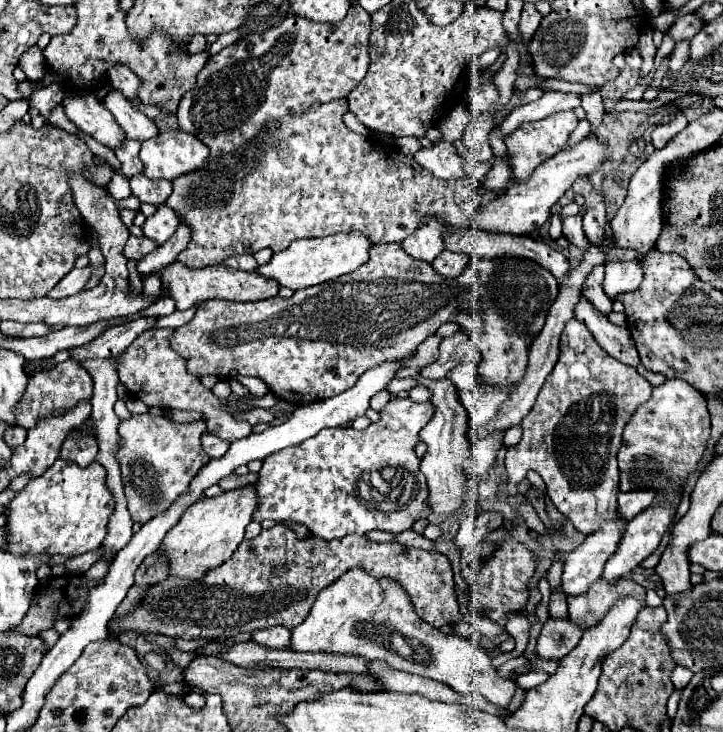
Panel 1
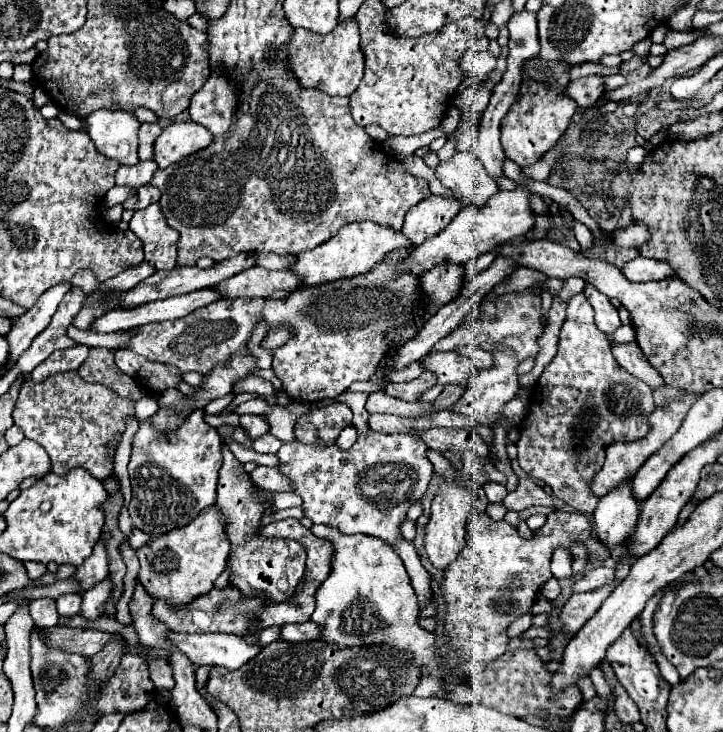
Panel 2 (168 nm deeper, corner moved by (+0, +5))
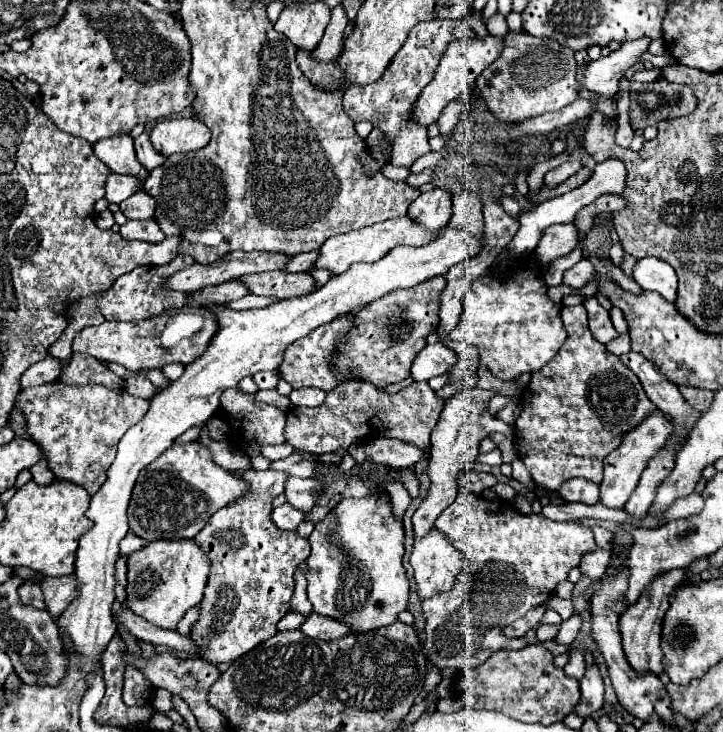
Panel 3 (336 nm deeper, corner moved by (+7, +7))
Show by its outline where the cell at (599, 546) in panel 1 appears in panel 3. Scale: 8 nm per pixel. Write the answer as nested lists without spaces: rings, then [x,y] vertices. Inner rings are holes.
[[[662,411],[654,413],[648,421],[642,421],[636,429],[628,431],[624,435],[624,441],[618,449],[614,449],[606,459],[604,459],[604,479],[600,483],[600,503],[610,507],[610,509],[622,509],[626,501],[630,499],[632,491],[638,485],[638,479],[642,471],[646,469],[650,457],[664,447],[664,441],[668,439],[668,433],[672,433],[672,423],[664,419]]]

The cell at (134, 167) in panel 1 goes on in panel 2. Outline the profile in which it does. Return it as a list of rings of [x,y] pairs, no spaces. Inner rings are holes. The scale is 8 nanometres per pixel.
[[[141,161],[133,167],[119,167],[119,171],[115,173],[115,183],[137,191],[139,187],[143,187],[151,181],[155,169],[157,169],[155,161]]]

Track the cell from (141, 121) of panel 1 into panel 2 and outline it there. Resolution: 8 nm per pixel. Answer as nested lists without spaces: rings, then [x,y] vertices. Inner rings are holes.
[[[143,123],[139,129],[139,159],[147,161],[153,159],[153,143],[161,133],[161,125],[159,123]]]

